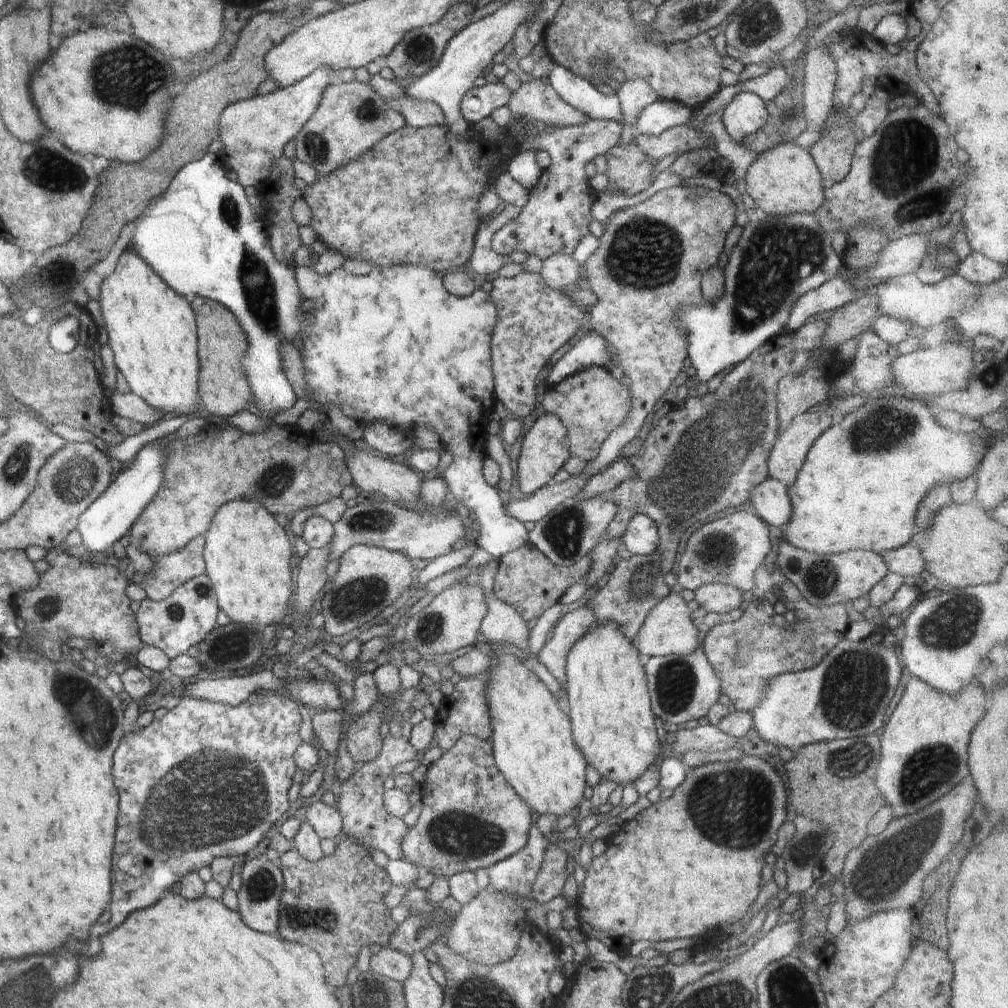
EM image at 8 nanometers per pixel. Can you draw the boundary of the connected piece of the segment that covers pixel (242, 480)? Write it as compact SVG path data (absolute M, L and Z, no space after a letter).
M208 421L195 436L184 436L184 438L177 438L176 434L166 436L165 440L167 442L167 449L165 450L166 460L163 480L160 489L152 498L151 503L148 504L147 509L143 512L139 519L136 520L135 524L132 525L132 528L129 531L131 534L130 544L136 546L138 551L144 552L150 556L151 559L156 561L160 558L160 556L164 556L164 554L167 556L168 552L176 552L176 550L184 548L184 546L186 546L186 544L188 544L191 540L194 540L196 536L206 534L206 530L208 530L208 526L210 526L210 522L212 521L212 516L216 515L216 510L228 502L239 499L256 501L262 504L262 506L264 506L264 508L266 508L272 516L274 514L290 516L290 514L296 515L300 510L306 509L307 507L314 507L315 505L329 502L332 498L341 497L344 486L353 485L353 479L351 478L351 473L347 466L346 446L341 441L326 440L325 444L322 444L322 442L308 442L308 440L304 442L302 438L298 440L298 438L292 438L292 436L290 436L290 440L288 438L288 427L280 427L274 423L272 423L271 426L268 429L265 429L262 433L248 435L246 430L240 430L237 427L230 425L225 426L214 421Z

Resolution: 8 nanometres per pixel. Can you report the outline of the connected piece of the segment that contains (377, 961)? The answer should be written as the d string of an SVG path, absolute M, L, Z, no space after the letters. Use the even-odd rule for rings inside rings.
M389 947L374 949L370 958L370 971L404 985L411 976L413 958L404 950Z

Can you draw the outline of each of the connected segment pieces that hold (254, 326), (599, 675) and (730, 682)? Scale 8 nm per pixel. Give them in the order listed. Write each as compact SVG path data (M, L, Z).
M206 154L180 167L168 189L149 202L133 221L133 226L128 248L142 258L174 292L184 298L212 298L219 304L224 304L238 318L248 346L243 368L261 417L271 420L274 417L267 416L271 412L276 412L277 415L291 409L297 401L297 395L282 373L279 347L284 339L294 340L303 330L307 319L307 314L304 316L300 310L304 302L296 283L294 265L276 261L269 236L264 231L260 217L251 209L245 189L238 182L228 180L227 171L218 154Z
M607 623L592 627L578 640L565 667L573 742L602 779L625 787L632 786L665 753L650 708L643 662L634 644L621 634L617 625Z
M771 566L759 567L755 571L751 591L742 606L742 616L736 622L723 618L702 639L702 647L707 660L720 678L722 693L731 699L730 707L733 710L753 714L754 710L761 704L760 700L765 698L764 694L770 678L789 671L816 667L838 642L845 639L849 628L850 622L847 618L849 605L832 603L812 606L800 596L798 590L794 590L792 582L788 582L788 586L781 592L774 585L776 578L784 578L784 576L778 570L773 570Z

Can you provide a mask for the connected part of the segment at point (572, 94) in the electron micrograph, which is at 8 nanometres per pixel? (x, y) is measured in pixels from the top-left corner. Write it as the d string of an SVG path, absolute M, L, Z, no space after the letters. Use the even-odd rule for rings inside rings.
M561 65L550 68L550 85L569 105L591 119L620 122L620 109L616 95L606 96L598 92L590 81L574 75Z

